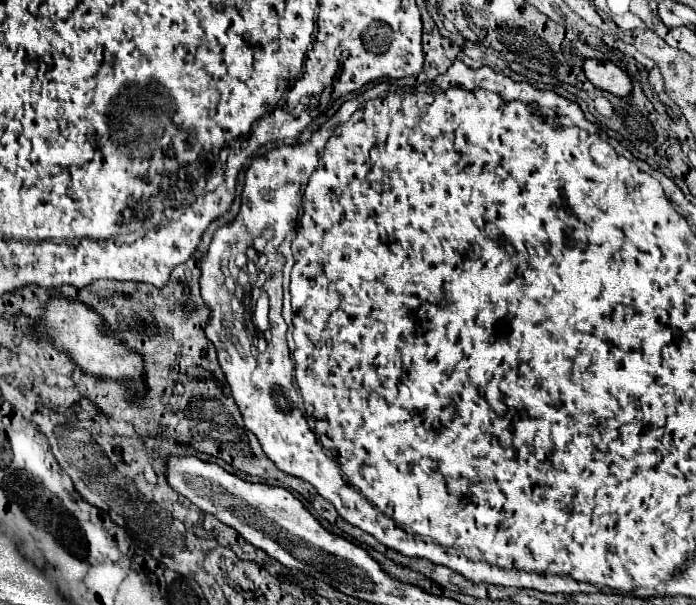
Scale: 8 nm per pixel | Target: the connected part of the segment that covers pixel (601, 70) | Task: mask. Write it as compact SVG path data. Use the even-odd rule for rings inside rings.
M586 59L584 73L602 91L608 91L608 93L622 97L622 99L628 99L632 95L630 75L610 61L600 63L596 59Z

